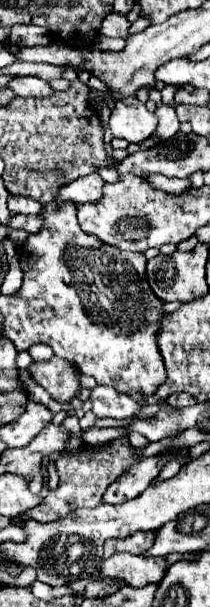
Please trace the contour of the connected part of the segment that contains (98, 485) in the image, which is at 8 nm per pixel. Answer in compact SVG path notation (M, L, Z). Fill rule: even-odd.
M119 437L115 441L109 441L107 449L95 453L95 451L83 451L75 457L61 457L55 461L59 481L63 485L57 487L53 495L49 495L49 505L39 505L33 511L27 513L29 519L35 521L57 521L63 519L67 513L79 509L79 507L97 507L101 503L101 497L109 483L113 483L125 469L129 469L135 463L133 459L133 447L129 445L127 437ZM59 503L59 505L57 505Z

